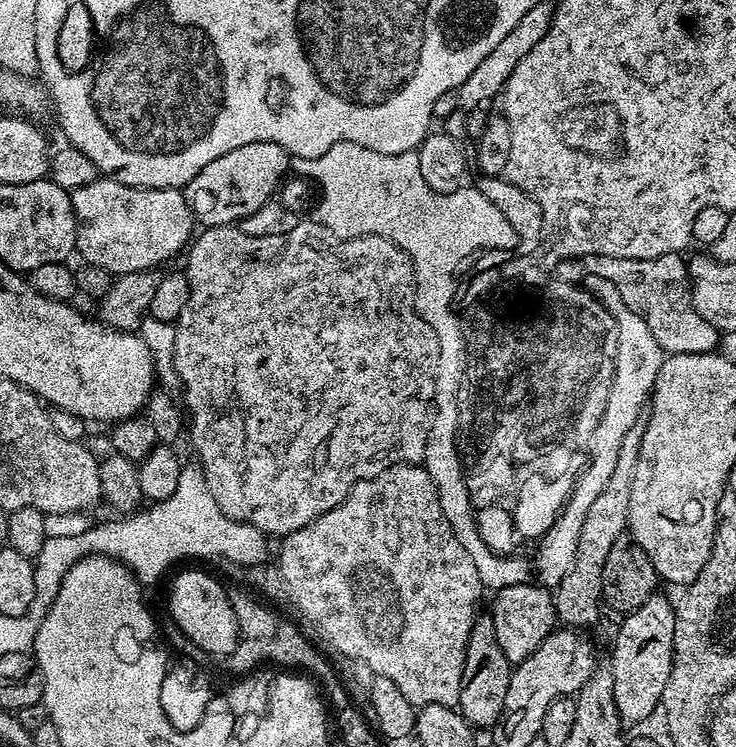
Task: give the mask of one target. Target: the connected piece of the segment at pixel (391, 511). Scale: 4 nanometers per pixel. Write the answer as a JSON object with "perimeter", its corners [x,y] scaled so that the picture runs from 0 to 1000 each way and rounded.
{"perimeter":[[[537,621],[501,643],[488,643],[476,656],[476,661],[459,677],[438,688],[424,701],[410,704],[410,710],[395,712],[385,719],[380,734],[378,759],[386,775],[389,793],[397,797],[402,814],[418,829],[418,835],[457,871],[462,878],[473,878],[481,886],[496,889],[501,901],[530,908],[552,934],[567,945],[594,942],[607,948],[620,948],[625,941],[625,920],[630,906],[630,882],[633,881],[633,859],[639,854],[641,834],[647,831],[652,809],[652,797],[660,793],[655,774],[649,768],[649,758],[644,758],[644,747],[633,742],[633,731],[622,726],[611,699],[606,699],[606,688],[601,688],[601,677],[595,672],[595,656],[590,656],[590,645],[584,645],[584,635],[571,621]]]}

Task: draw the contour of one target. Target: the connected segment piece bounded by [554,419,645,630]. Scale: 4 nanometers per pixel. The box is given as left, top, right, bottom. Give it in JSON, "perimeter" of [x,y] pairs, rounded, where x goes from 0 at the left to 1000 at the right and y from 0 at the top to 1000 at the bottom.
{"perimeter":[[[876,564],[861,565],[845,586],[845,598],[840,602],[840,618],[829,635],[823,652],[813,661],[813,668],[802,677],[796,695],[791,697],[791,716],[785,719],[785,738],[780,740],[780,752],[770,768],[761,775],[753,787],[755,806],[755,829],[762,837],[784,843],[799,843],[799,839],[815,825],[818,815],[818,763],[829,736],[844,727],[853,704],[856,683],[856,655],[861,652],[861,624],[867,624],[867,605],[872,597],[872,581]]]}

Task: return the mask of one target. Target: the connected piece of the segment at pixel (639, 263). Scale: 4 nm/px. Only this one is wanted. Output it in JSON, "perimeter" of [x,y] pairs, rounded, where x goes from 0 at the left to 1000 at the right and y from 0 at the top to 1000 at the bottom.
{"perimeter":[[[912,337],[887,348],[800,343],[791,355],[800,371],[823,372],[823,378],[834,382],[837,395],[883,436],[883,447],[894,452],[894,463],[905,474],[954,474],[977,462],[978,440],[959,431],[940,408],[935,355],[928,341]]]}

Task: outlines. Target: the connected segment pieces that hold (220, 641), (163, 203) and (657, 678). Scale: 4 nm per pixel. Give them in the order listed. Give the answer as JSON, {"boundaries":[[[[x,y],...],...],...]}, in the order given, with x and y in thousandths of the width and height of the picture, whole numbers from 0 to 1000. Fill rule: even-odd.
{"boundaries":[[[[250,766],[234,782],[234,794],[228,798],[234,830],[245,839],[245,851],[272,866],[279,880],[306,881],[327,857],[323,827],[318,827],[318,811],[313,811],[310,794],[311,788],[303,787],[283,766]]],[[[132,238],[128,244],[122,244],[122,249],[111,249],[98,258],[98,274],[101,276],[101,286],[103,288],[103,337],[110,343],[110,349],[114,353],[126,353],[139,361],[170,369],[178,364],[198,364],[202,361],[216,360],[216,353],[227,351],[232,343],[239,343],[251,336],[257,331],[258,323],[262,320],[264,309],[264,290],[258,276],[253,270],[249,256],[242,252],[183,252],[182,249],[171,249],[166,244],[154,241],[151,238]]],[[[893,795],[844,829],[848,831],[837,846],[829,885],[834,902],[834,945],[840,945],[844,971],[870,969],[886,952],[897,948],[899,924],[905,924],[913,896],[917,826],[914,805]]]]}

